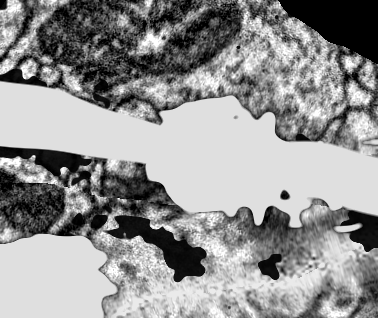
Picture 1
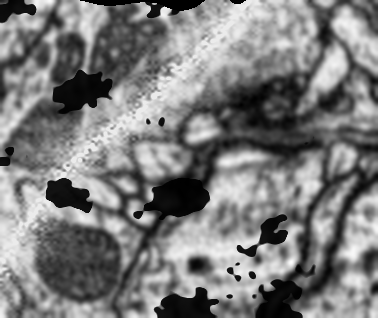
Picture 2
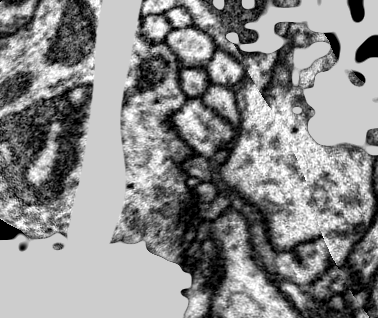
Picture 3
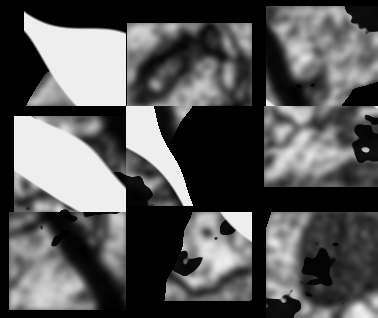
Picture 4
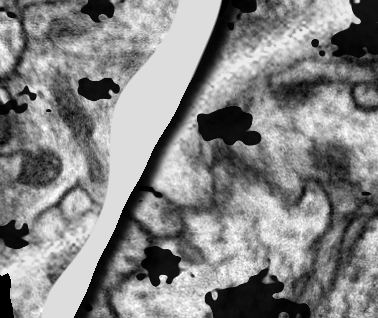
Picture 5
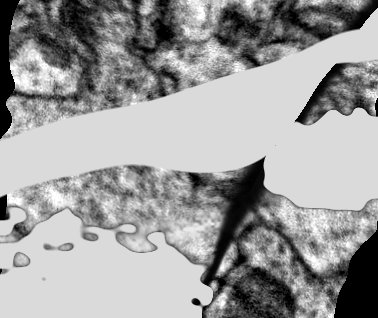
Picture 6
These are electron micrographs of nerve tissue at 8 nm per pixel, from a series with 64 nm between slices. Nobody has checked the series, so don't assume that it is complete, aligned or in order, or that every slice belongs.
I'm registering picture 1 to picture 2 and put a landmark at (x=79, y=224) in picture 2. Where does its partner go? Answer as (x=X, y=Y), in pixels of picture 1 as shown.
(x=23, y=175)

